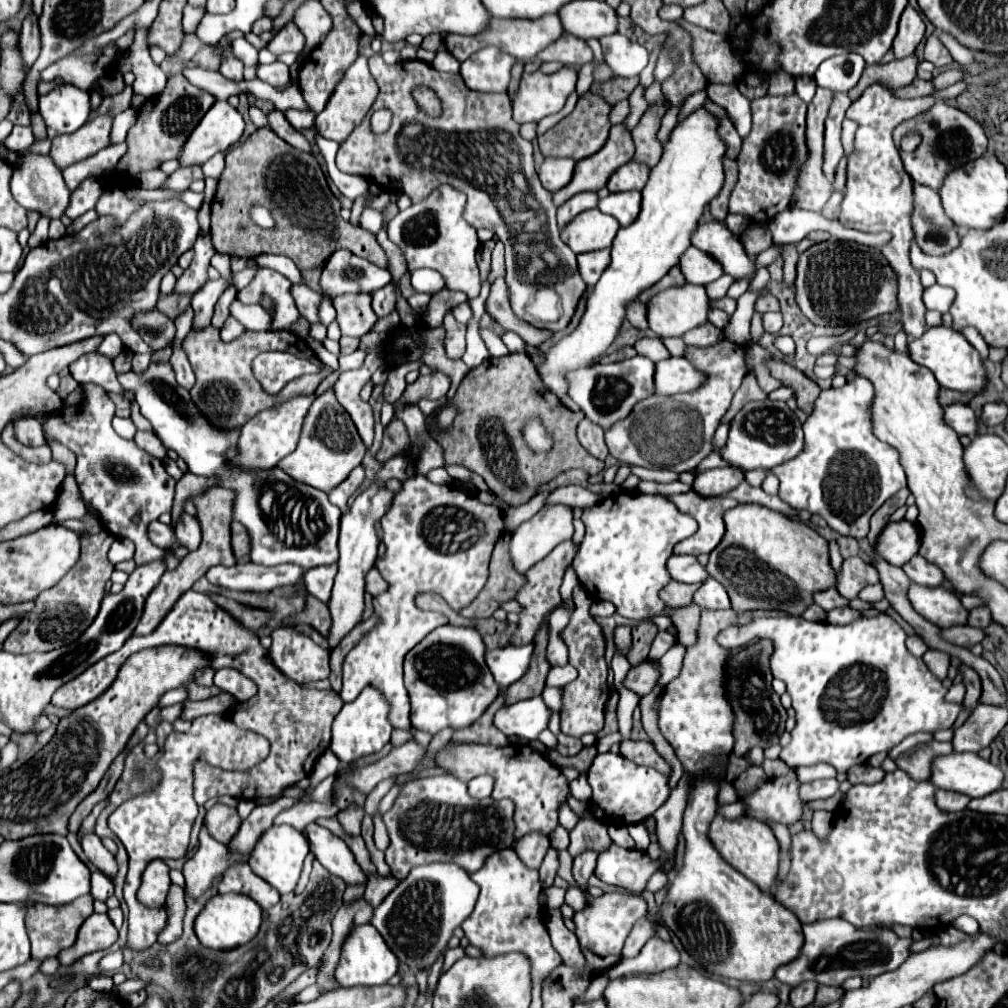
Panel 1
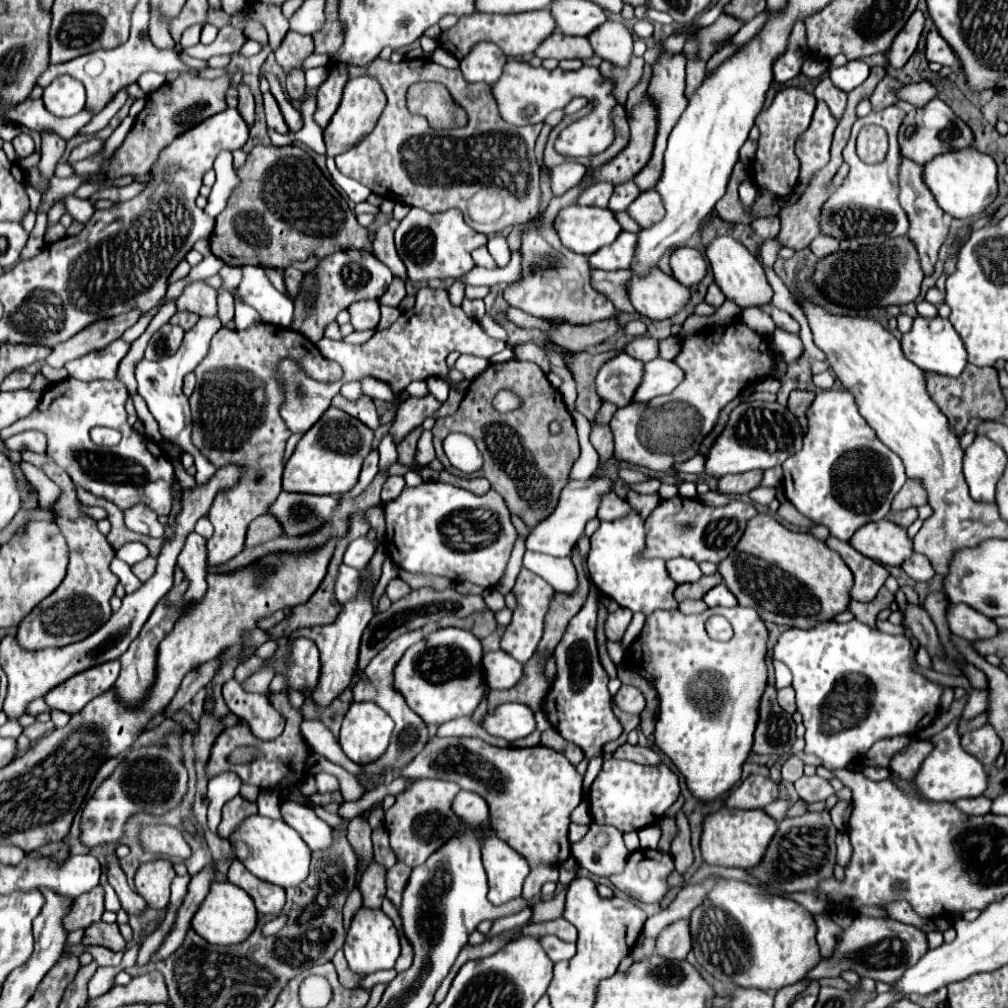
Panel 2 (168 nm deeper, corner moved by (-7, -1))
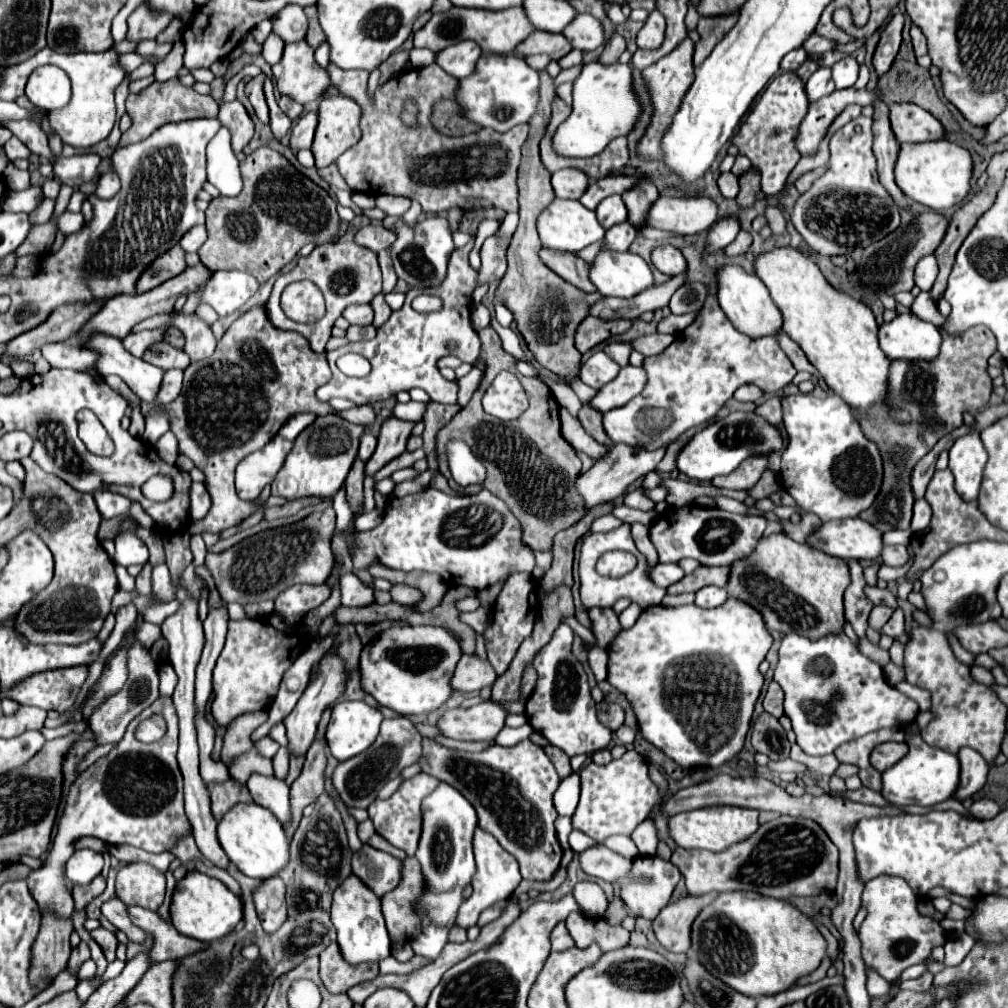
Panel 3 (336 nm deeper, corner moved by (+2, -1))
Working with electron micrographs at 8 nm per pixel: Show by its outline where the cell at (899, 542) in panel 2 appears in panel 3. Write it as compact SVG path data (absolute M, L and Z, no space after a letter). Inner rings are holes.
M860 517L822 523L808 539L808 545L840 559L878 559L882 533Z

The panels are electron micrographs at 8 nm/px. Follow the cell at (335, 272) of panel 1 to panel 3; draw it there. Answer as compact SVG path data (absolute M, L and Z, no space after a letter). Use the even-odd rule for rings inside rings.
M338 241L338 243L328 243L328 245L316 247L308 257L302 257L298 261L298 265L290 273L280 275L276 279L276 283L274 283L274 289L272 289L272 295L270 295L270 299L266 303L266 307L268 307L268 317L270 317L270 321L276 327L302 333L312 343L312 349L318 351L318 353L322 353L326 349L328 339L330 339L334 321L342 315L342 311L348 305L370 303L380 291L382 291L382 275L380 275L376 253L370 251L370 249L364 249L364 247L356 245L354 241ZM304 279L312 281L322 291L322 295L326 299L326 315L320 321L308 323L308 325L294 323L280 309L280 295L282 295L284 287L290 285L290 283L296 283L296 281L304 281Z

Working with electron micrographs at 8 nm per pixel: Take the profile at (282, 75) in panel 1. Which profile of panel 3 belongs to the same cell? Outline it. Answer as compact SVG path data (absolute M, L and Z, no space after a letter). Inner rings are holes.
M280 97L280 99L278 99L278 105L280 105L280 109L282 109L292 121L296 121L296 119L304 113L304 107L298 105L298 103L294 103L290 97Z

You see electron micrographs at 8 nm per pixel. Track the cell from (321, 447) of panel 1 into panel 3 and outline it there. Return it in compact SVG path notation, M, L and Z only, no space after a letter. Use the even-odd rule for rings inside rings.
M324 415L312 421L294 441L290 455L286 457L284 467L276 475L272 483L272 495L284 499L300 499L300 497L332 497L340 485L344 483L356 455L360 435L364 433L362 425L354 425L334 415Z

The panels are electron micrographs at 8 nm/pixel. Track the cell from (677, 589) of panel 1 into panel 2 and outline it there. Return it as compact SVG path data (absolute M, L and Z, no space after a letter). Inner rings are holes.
M713 573L709 577L701 577L699 581L695 583L683 583L683 585L677 585L675 589L675 599L681 603L685 599L701 599L709 589L713 589L715 585L721 583L721 575L719 573Z

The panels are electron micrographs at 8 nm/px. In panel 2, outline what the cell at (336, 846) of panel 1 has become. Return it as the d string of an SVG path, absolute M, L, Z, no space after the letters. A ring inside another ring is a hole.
M283 801L281 813L285 817L285 823L299 831L301 839L309 845L311 851L327 851L333 847L333 829L323 819L319 819L311 807Z

